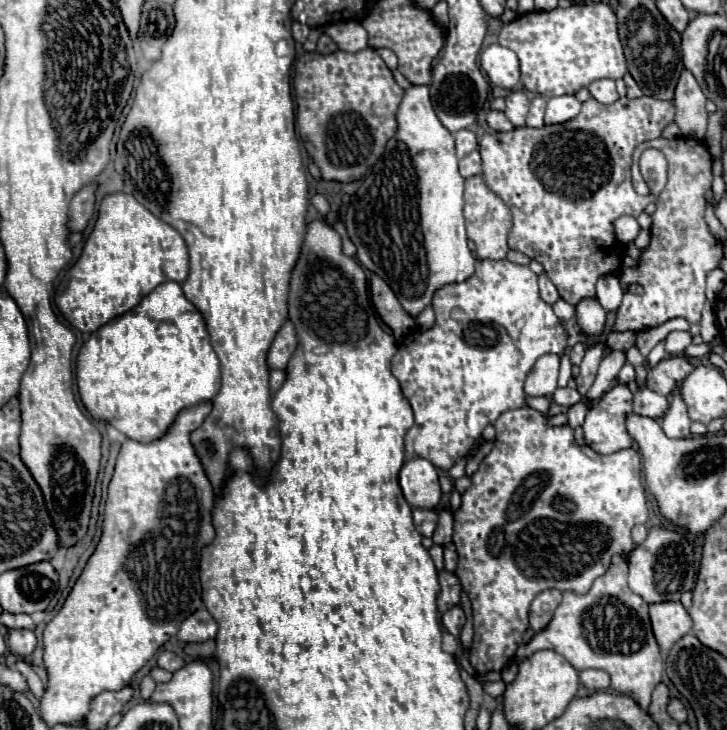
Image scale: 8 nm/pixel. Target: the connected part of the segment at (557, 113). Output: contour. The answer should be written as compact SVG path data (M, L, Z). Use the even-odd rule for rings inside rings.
M575 96L549 98L545 110L545 124L561 124L575 118L581 110L581 102Z

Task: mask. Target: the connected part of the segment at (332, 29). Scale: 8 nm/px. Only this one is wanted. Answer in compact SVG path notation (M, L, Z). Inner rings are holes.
M335 22L325 28L325 34L335 40L339 50L359 52L367 48L367 32L359 22Z

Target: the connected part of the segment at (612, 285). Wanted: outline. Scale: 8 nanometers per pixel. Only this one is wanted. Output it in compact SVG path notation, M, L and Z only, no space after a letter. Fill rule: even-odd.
M601 276L597 280L597 300L605 310L617 310L623 298L623 290L617 276Z

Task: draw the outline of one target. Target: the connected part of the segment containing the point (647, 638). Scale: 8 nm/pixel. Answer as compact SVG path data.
M615 556L611 568L593 582L587 594L563 592L563 602L549 626L535 634L529 644L519 646L515 656L521 660L537 650L549 648L559 652L575 670L605 670L611 676L611 690L631 694L647 710L651 692L663 676L663 658L651 632L647 608L649 604L627 586L627 560Z

